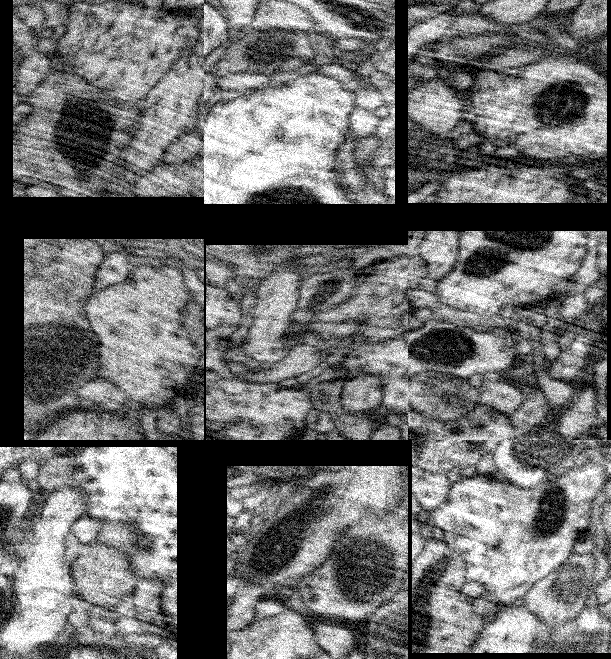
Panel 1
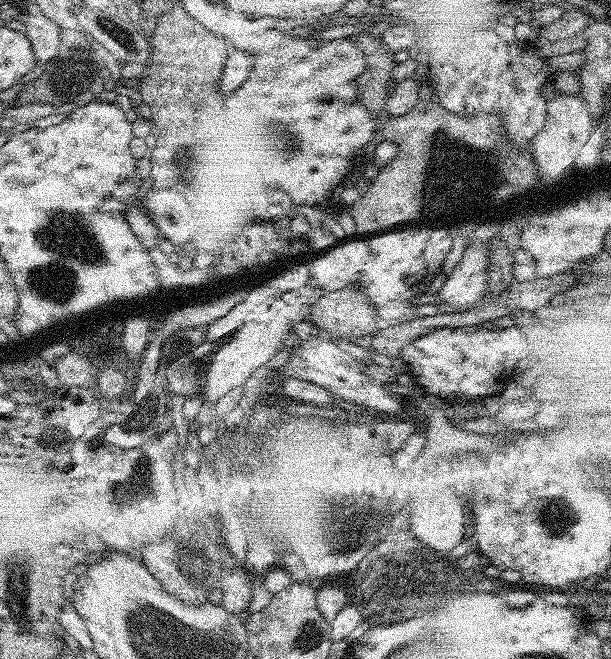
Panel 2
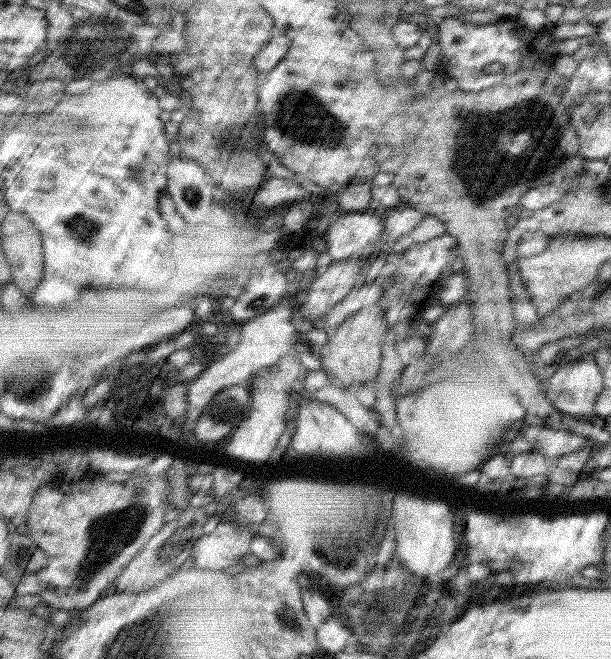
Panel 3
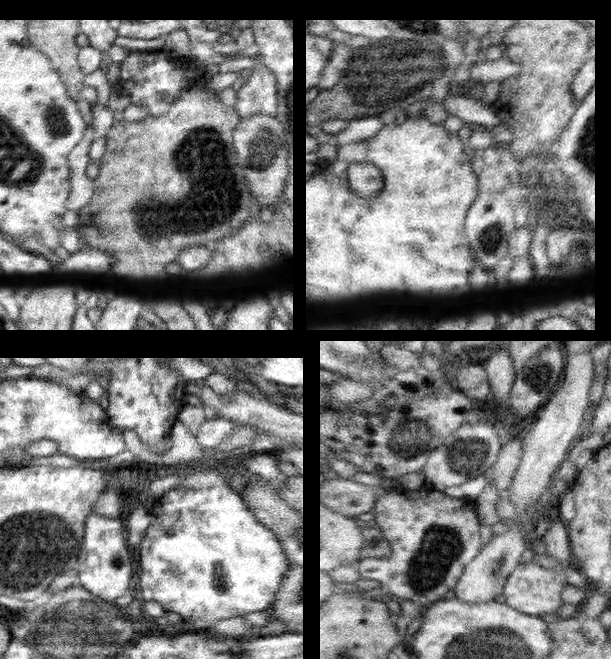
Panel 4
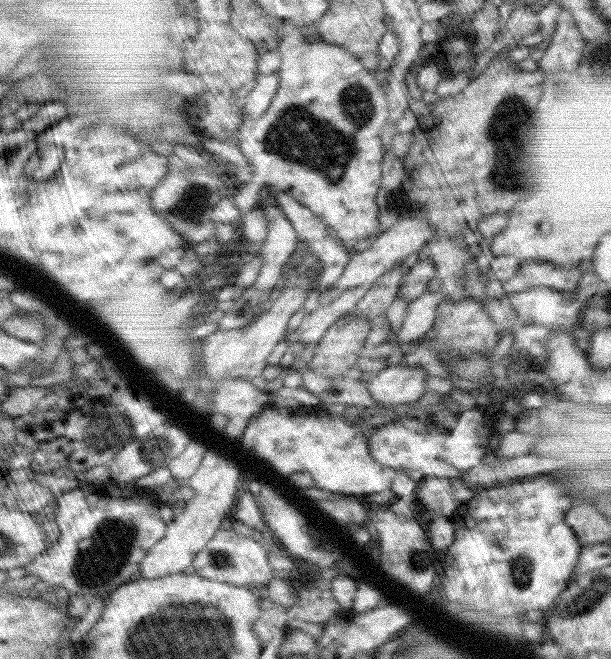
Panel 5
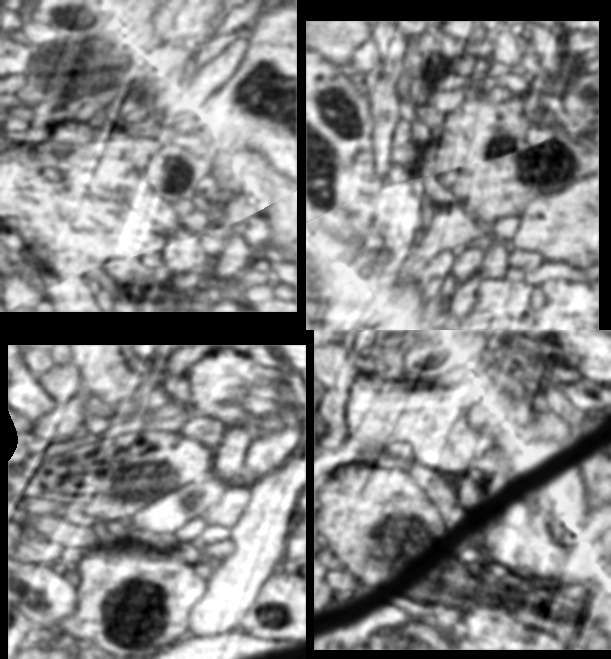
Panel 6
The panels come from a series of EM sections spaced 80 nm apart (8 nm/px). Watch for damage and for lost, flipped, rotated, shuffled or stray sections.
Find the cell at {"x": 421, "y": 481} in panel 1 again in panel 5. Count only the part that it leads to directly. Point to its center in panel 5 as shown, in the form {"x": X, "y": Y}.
{"x": 27, "y": 497}

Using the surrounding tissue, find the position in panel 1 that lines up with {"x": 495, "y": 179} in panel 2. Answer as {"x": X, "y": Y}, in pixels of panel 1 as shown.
{"x": 116, "y": 118}

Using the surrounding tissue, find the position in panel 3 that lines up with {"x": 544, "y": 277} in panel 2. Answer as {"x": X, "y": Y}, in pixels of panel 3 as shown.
{"x": 537, "y": 319}

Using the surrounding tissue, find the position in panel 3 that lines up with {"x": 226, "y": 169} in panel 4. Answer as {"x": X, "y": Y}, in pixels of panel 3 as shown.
{"x": 560, "y": 129}

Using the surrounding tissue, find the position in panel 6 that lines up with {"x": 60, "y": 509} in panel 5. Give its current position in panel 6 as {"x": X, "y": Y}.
{"x": 79, "y": 560}

